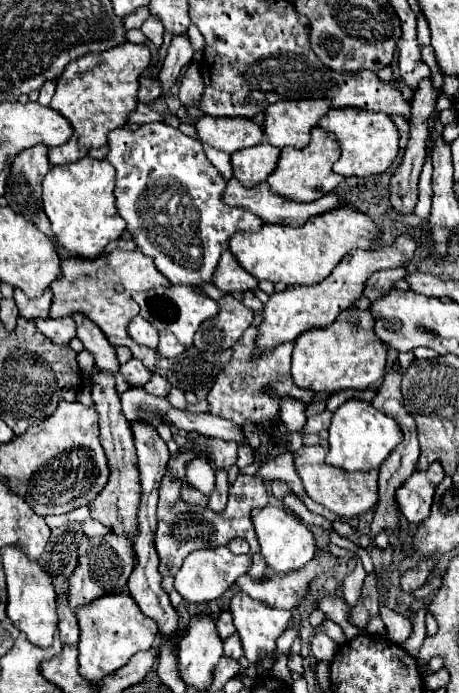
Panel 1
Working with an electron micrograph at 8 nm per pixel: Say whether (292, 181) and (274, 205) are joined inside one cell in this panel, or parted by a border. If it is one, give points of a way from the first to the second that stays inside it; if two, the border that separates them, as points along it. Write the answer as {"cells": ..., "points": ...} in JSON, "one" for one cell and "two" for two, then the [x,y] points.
{"cells":"two","points":[[267,182],[269,189],[272,189],[273,193],[281,194],[281,197],[291,198],[293,201],[301,203],[319,200],[326,194],[335,191]]}

